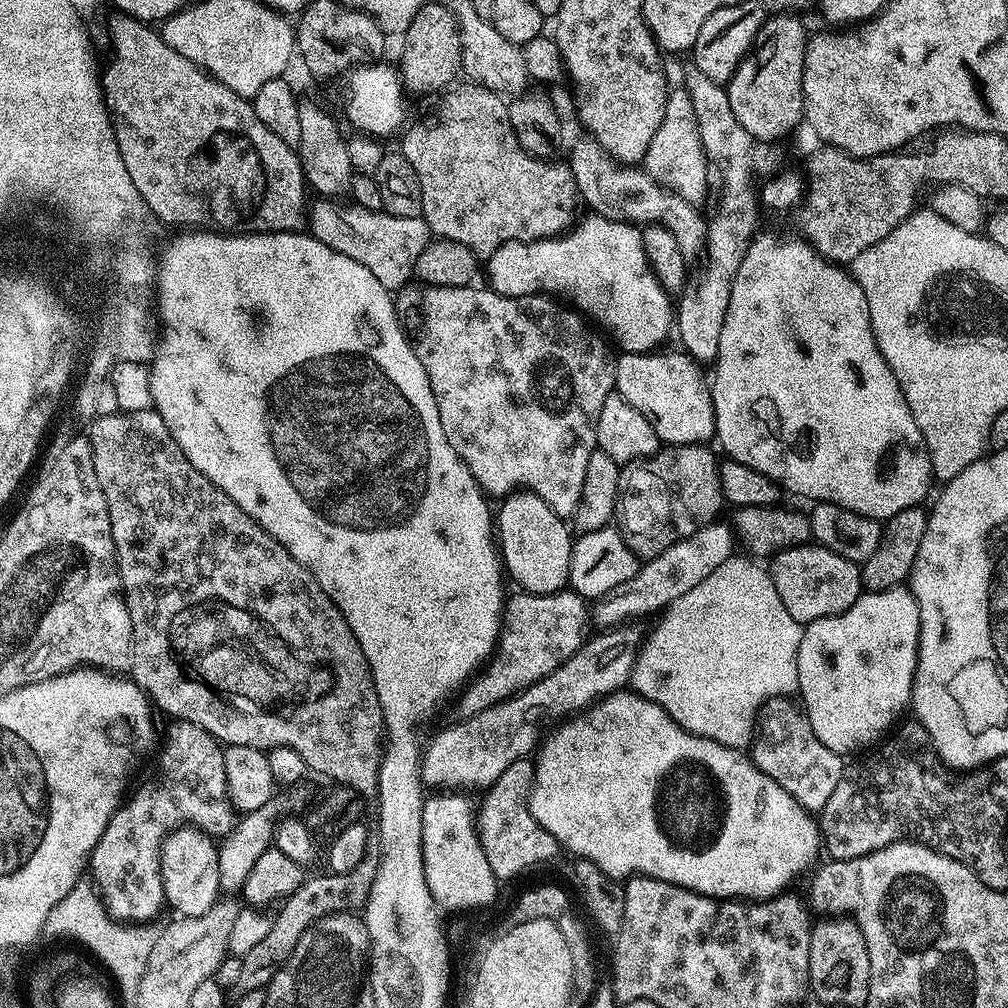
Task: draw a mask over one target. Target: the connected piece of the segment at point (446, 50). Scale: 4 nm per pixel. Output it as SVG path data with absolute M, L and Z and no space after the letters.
M438 2L424 3L418 10L418 14L414 14L414 22L410 22L410 26L402 34L402 40L404 40L404 49L400 52L398 71L405 93L412 95L413 92L416 96L428 96L431 92L440 94L453 83L451 80L454 79L456 75L458 77L461 75L460 31L456 25L454 14L446 6L442 6Z

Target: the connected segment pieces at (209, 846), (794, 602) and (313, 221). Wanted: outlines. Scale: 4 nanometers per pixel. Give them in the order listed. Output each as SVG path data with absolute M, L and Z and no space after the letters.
M173 830L160 846L160 873L167 907L177 908L180 916L201 916L218 902L221 895L220 871L216 868L217 845L204 830Z
M815 542L799 544L775 553L770 560L770 571L774 590L778 590L778 598L782 598L782 606L790 610L790 618L797 620L801 626L807 626L818 618L850 610L850 606L854 606L862 594L860 565Z
M316 198L306 212L306 224L318 242L362 262L378 282L389 290L399 290L413 279L418 254L428 245L430 233L423 215L394 216L390 212L370 210L347 202L339 208L332 198Z

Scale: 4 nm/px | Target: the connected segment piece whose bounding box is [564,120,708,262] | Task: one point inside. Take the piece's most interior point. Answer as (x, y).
(627, 193)

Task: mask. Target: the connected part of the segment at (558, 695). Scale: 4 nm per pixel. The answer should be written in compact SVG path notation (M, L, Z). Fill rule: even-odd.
M617 626L596 635L600 636L594 637L593 640L592 637L585 639L584 643L580 645L580 649L569 660L562 662L562 666L558 666L558 670L546 674L546 678L534 682L517 696L512 696L509 700L490 706L473 716L457 719L457 724L442 729L429 742L428 748L426 744L422 752L420 783L424 785L425 789L468 790L464 788L480 788L479 790L487 790L494 782L498 782L498 778L502 778L502 770L506 770L506 766L525 759L537 747L538 739L542 734L540 723L547 716L552 716L555 712L560 715L560 718L567 714L574 714L600 697L608 696L609 693L617 692L627 685L632 670L636 666L636 653L642 647L642 632L640 636L636 626Z

